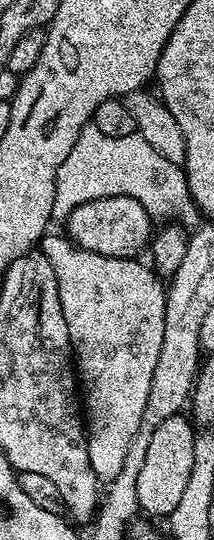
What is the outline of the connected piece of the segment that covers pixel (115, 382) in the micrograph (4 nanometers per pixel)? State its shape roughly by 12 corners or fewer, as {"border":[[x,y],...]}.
{"border":[[46,233],[98,483],[119,476],[166,283]]}

